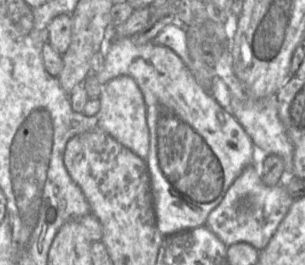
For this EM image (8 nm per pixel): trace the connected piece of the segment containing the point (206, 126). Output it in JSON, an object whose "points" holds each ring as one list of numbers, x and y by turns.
{"points":[[110,31,106,42,104,69,96,78,100,84,105,85,122,75,130,76,136,81,146,105,150,138,146,164,159,231,167,236,204,226,208,214,222,201,234,180,246,166,256,161,255,145,233,114,200,86,171,48,157,45,153,40,137,43,132,37,114,38]]}

